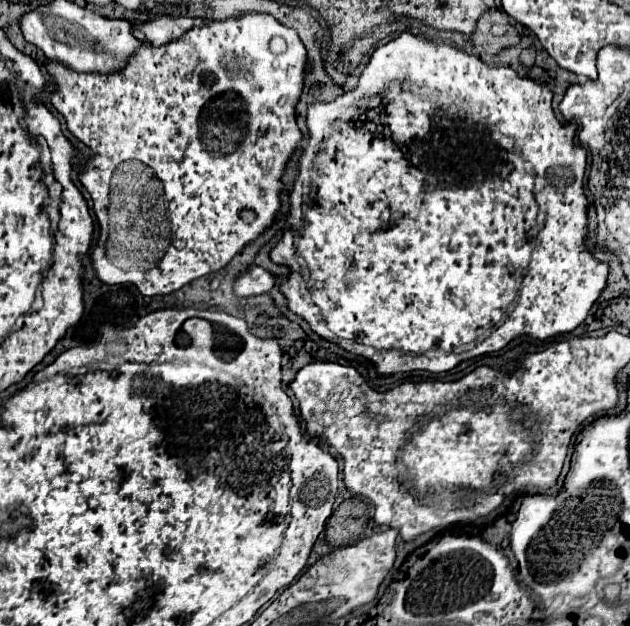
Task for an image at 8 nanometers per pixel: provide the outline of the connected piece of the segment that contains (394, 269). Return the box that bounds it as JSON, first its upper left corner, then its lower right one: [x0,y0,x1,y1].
[270,32,608,378]

